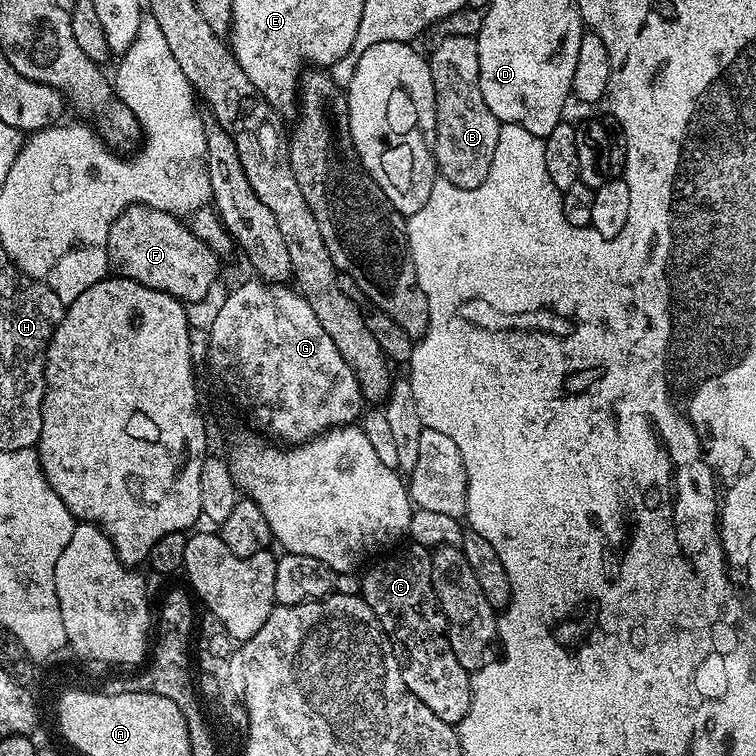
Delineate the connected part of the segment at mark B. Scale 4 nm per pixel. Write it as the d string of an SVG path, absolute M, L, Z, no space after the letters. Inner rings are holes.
M476 37L446 38L431 49L428 65L436 95L436 135L432 140L432 153L436 155L439 175L459 188L476 187L484 181L494 162L501 125L482 98Z

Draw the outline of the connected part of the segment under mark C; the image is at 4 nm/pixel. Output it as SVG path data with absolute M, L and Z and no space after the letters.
M409 543L407 547L397 556L377 559L377 564L368 573L363 573L360 595L370 610L374 610L385 632L391 635L408 689L423 704L430 706L442 722L456 726L470 710L470 673L461 666L458 658L454 658L454 650L450 650L448 623L432 585L431 551L420 544Z

